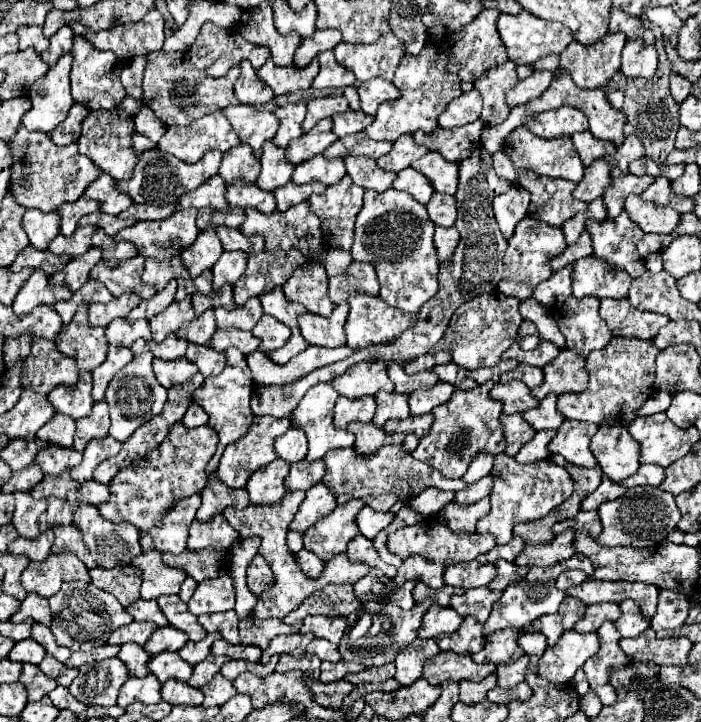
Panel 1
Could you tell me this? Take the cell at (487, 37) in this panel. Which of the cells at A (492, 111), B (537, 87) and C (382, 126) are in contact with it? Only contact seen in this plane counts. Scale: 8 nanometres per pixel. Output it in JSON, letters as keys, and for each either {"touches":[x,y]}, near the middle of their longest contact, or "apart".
{"A":{"touches":[493,67]},"B":"apart","C":{"touches":[447,64]}}

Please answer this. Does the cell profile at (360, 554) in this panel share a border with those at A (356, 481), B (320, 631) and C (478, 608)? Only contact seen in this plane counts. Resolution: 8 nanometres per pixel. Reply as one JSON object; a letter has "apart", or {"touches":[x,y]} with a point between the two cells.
{"A":"apart","B":"apart","C":"apart"}

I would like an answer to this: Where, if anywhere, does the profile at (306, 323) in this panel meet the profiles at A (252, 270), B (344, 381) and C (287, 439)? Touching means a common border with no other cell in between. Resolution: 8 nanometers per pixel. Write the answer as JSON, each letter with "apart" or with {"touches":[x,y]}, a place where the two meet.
{"A":"apart","B":"apart","C":"apart"}

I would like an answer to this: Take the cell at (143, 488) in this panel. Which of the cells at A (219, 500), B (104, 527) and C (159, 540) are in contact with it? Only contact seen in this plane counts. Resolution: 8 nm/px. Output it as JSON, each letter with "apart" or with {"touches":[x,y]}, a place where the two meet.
{"A":{"touches":[205,486]},"B":{"touches":[117,522]},"C":{"touches":[168,511]}}

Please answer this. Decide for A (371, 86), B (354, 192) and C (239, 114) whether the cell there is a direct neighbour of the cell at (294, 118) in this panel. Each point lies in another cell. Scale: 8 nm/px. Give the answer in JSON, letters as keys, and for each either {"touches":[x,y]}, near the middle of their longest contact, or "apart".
{"A":"apart","B":"apart","C":{"touches":[278,125]}}

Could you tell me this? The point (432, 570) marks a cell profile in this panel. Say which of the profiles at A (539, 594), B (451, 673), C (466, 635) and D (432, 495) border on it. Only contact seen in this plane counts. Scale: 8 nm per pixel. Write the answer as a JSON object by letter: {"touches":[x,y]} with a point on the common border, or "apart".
{"A":"apart","B":"apart","C":"apart","D":"apart"}

